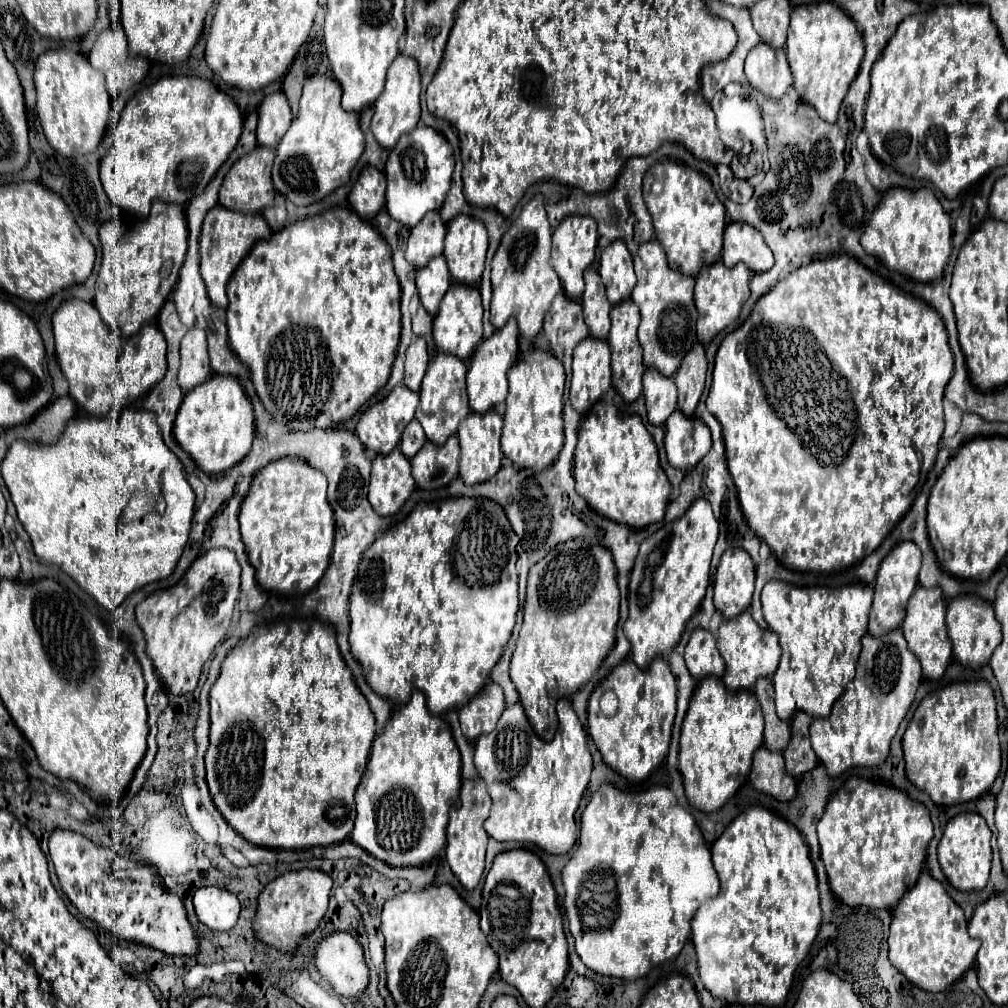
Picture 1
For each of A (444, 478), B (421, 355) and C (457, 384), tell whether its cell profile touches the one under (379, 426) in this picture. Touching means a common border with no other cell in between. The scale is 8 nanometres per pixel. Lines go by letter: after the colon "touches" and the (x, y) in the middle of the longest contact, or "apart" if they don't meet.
A: apart
B: touches (409, 387)
C: touches (417, 405)

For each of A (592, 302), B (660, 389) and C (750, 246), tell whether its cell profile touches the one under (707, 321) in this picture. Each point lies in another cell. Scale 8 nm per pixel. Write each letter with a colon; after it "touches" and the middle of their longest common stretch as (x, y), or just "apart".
A: apart
B: apart
C: touches (736, 264)

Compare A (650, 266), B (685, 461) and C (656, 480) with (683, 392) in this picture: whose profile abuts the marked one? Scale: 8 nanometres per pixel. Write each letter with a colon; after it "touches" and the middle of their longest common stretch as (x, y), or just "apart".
A: touches (683, 357)
B: touches (685, 414)
C: apart

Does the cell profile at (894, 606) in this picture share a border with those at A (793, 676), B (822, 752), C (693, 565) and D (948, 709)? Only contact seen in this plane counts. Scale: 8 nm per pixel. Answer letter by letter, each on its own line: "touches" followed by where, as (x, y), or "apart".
A: touches (870, 608)
B: touches (882, 634)
C: apart
D: apart

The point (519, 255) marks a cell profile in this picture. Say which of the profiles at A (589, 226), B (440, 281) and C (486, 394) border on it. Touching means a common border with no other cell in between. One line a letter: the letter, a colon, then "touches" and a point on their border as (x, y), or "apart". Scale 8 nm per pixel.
A: touches (552, 263)
B: apart
C: touches (516, 323)

